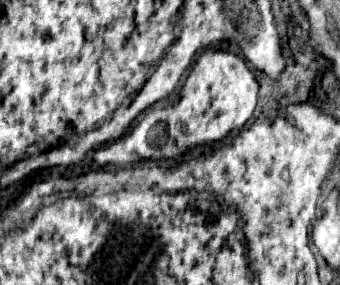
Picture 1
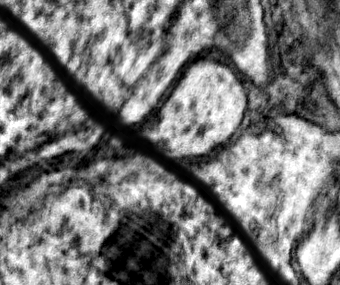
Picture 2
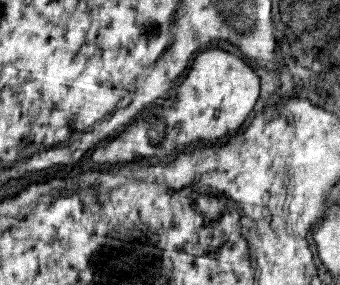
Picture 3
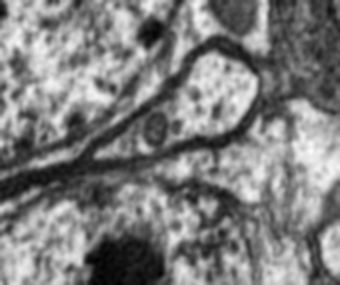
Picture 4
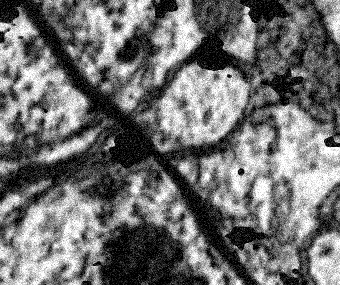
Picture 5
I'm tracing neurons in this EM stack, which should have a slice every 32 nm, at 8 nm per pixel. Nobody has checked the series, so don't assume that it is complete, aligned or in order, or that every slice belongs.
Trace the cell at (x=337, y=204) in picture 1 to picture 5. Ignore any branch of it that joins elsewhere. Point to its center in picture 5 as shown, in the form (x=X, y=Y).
(x=329, y=253)

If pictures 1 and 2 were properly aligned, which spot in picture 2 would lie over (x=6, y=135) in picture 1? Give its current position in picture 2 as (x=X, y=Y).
(x=14, y=126)

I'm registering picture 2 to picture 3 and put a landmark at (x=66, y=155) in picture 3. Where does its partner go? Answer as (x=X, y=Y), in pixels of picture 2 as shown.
(x=80, y=140)

